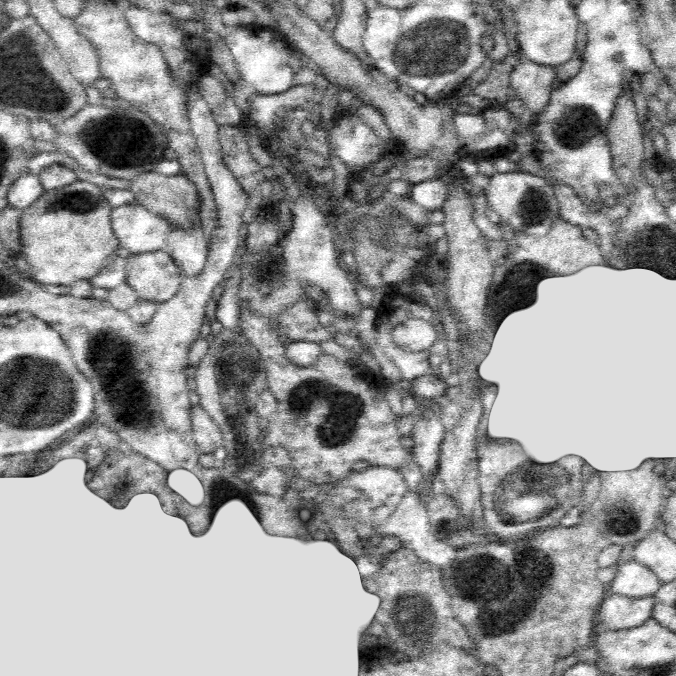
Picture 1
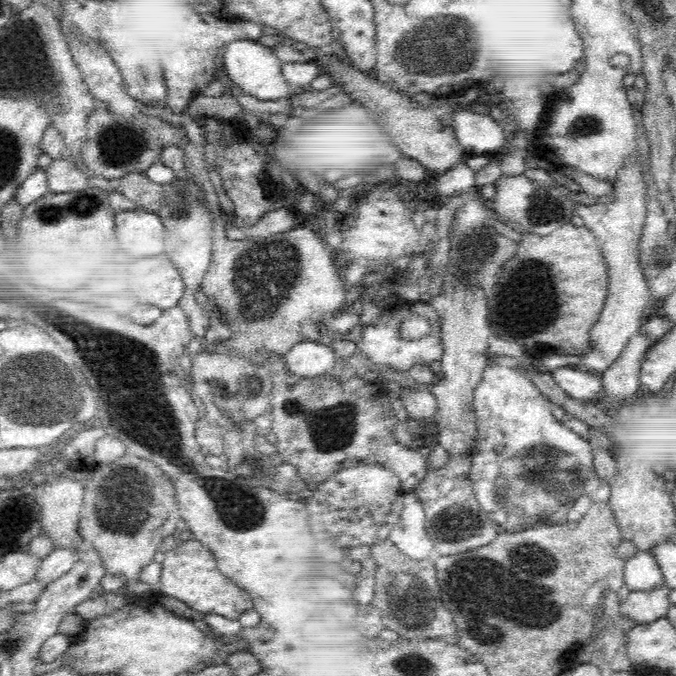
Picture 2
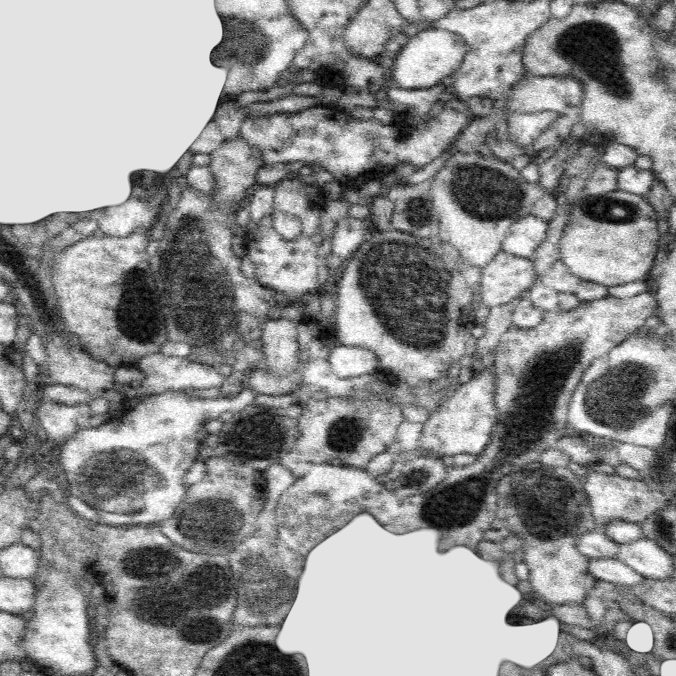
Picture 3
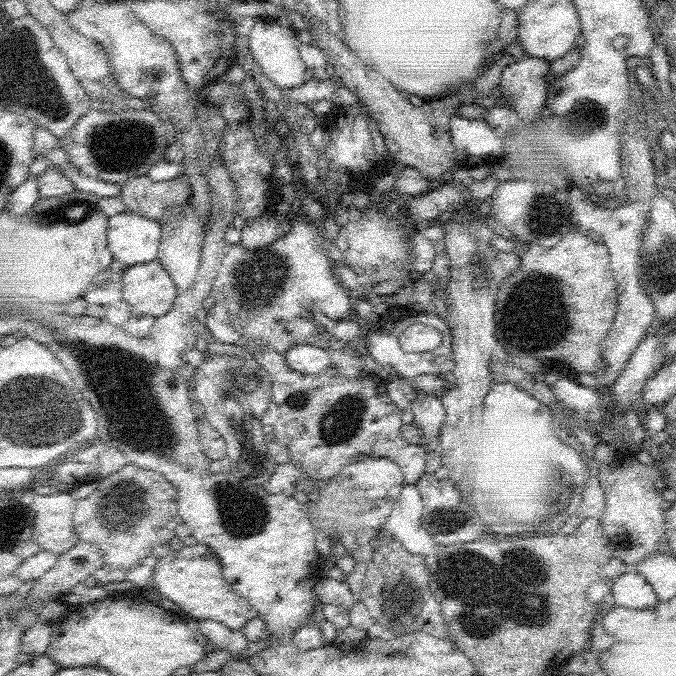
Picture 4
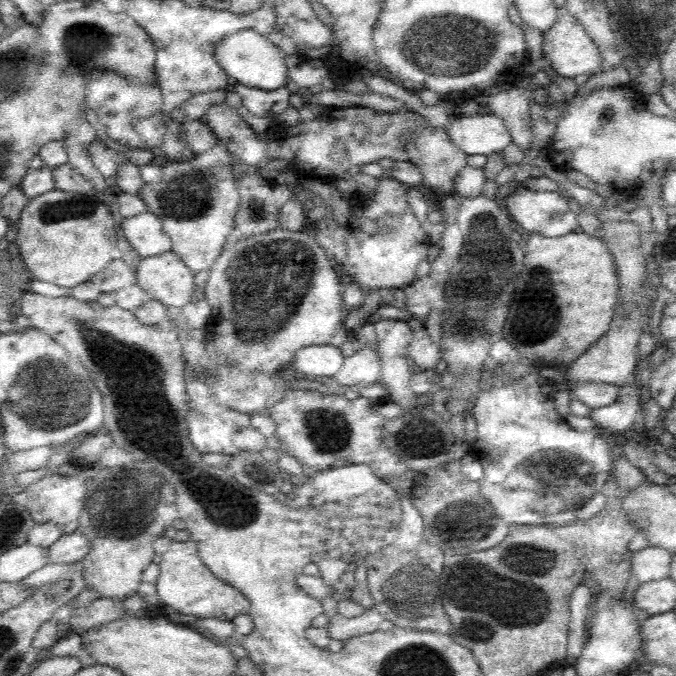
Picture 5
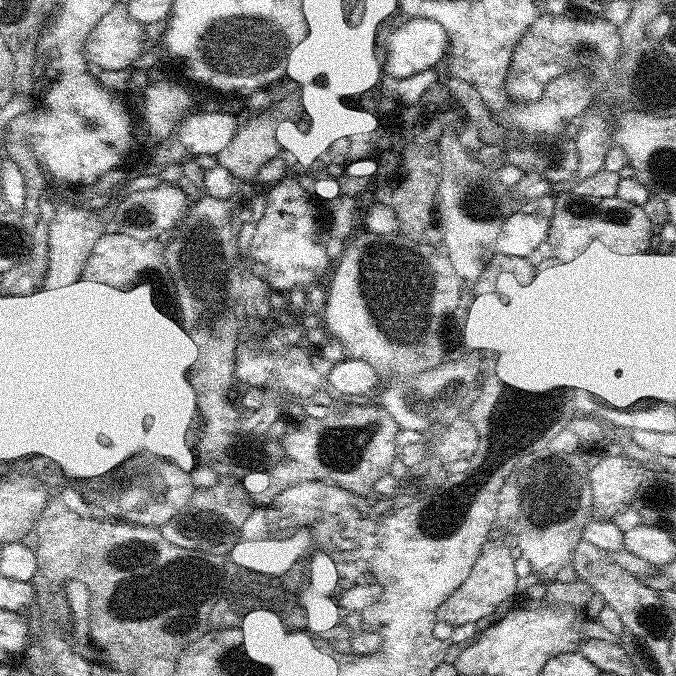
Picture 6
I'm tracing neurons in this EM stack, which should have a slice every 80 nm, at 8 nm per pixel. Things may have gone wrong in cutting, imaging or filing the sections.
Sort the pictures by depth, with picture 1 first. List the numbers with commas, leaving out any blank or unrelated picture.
1, 4, 2, 6, 5, 3

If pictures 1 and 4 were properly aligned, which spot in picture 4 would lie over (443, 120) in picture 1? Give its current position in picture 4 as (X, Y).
(437, 124)

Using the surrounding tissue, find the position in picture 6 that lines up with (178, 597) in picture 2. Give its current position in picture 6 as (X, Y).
(504, 598)

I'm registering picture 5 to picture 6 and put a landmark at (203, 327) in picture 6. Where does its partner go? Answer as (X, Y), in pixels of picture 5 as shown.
(477, 321)

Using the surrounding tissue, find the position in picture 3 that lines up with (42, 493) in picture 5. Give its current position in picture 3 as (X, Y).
(633, 493)

